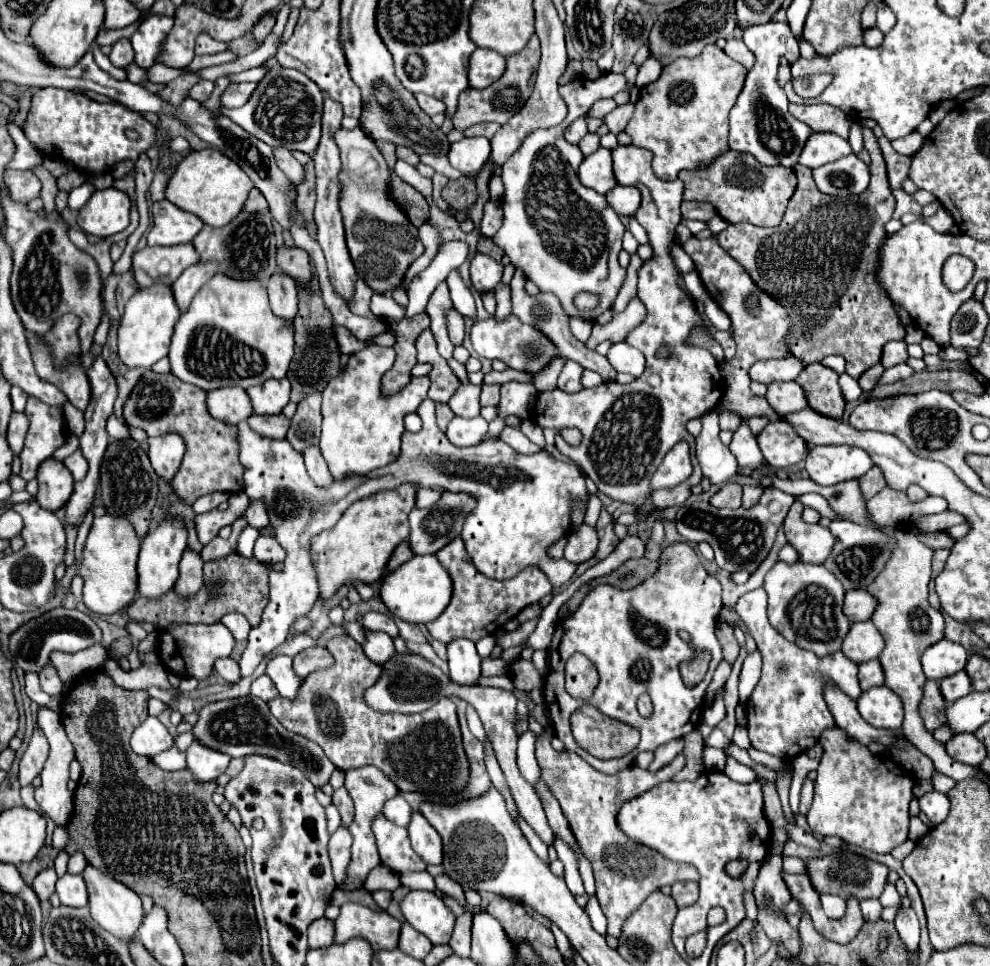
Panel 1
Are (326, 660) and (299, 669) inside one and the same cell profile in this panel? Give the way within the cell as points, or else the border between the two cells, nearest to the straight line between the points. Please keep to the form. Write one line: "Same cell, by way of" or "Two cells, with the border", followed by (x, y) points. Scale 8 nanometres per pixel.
Same cell, by way of (313, 661)

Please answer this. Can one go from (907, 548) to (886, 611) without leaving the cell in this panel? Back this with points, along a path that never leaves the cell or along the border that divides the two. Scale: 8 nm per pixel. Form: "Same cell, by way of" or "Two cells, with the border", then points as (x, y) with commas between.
Same cell, by way of (906, 581)

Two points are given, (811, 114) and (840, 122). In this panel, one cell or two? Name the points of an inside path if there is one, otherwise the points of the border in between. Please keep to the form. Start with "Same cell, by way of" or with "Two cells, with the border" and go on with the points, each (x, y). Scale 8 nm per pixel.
Same cell, by way of (826, 116)

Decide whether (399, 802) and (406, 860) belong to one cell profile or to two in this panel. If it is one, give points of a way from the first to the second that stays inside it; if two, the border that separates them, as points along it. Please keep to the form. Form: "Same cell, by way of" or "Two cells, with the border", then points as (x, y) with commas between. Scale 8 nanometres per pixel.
Two cells, with the border (381, 814), (383, 814), (383, 816), (386, 819), (389, 819), (390, 821), (392, 821), (392, 823), (395, 823), (397, 826), (407, 828)

